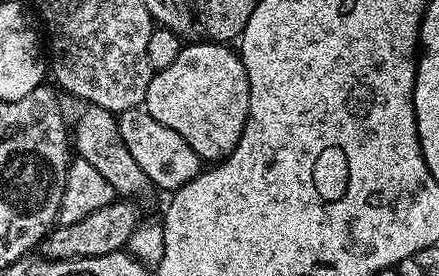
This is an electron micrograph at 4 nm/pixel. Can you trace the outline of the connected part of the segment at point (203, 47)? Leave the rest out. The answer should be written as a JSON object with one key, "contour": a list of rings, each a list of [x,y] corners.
{"contour":[[[212,40],[200,41],[190,46],[189,43],[182,45],[175,61],[168,68],[154,73],[151,84],[147,84],[143,105],[147,112],[151,112],[151,116],[155,116],[155,120],[159,120],[159,124],[167,124],[171,132],[179,132],[179,136],[183,136],[183,140],[195,148],[201,159],[220,160],[232,154],[241,139],[249,115],[249,81],[241,55],[232,45]]]}

